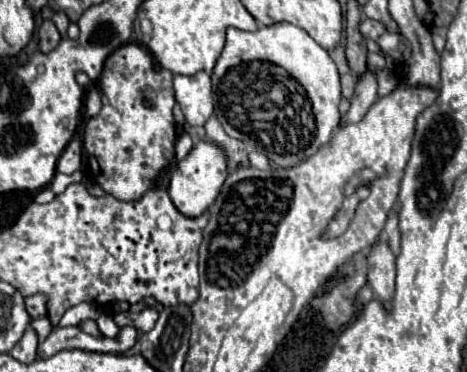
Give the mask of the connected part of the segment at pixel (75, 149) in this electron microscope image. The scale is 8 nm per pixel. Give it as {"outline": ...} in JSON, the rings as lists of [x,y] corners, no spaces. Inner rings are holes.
{"outline":[[[73,137],[71,143],[65,147],[65,151],[61,153],[59,161],[57,161],[57,171],[59,173],[75,173],[77,169],[81,169],[81,155],[83,155],[83,145],[79,137]]]}

